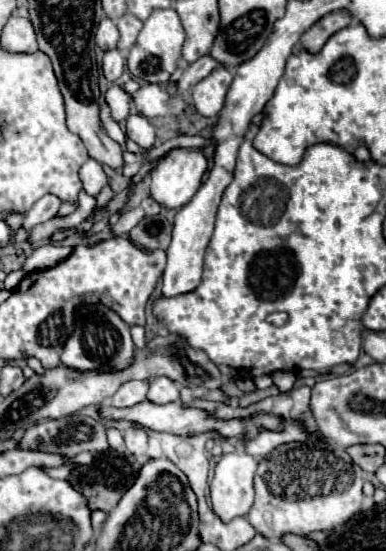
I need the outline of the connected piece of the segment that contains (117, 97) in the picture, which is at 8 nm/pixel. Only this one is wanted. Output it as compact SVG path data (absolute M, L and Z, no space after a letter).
M111 86L107 90L107 104L109 104L109 110L111 110L111 118L115 122L119 120L125 120L129 116L129 104L131 104L131 96L123 92L121 86Z

